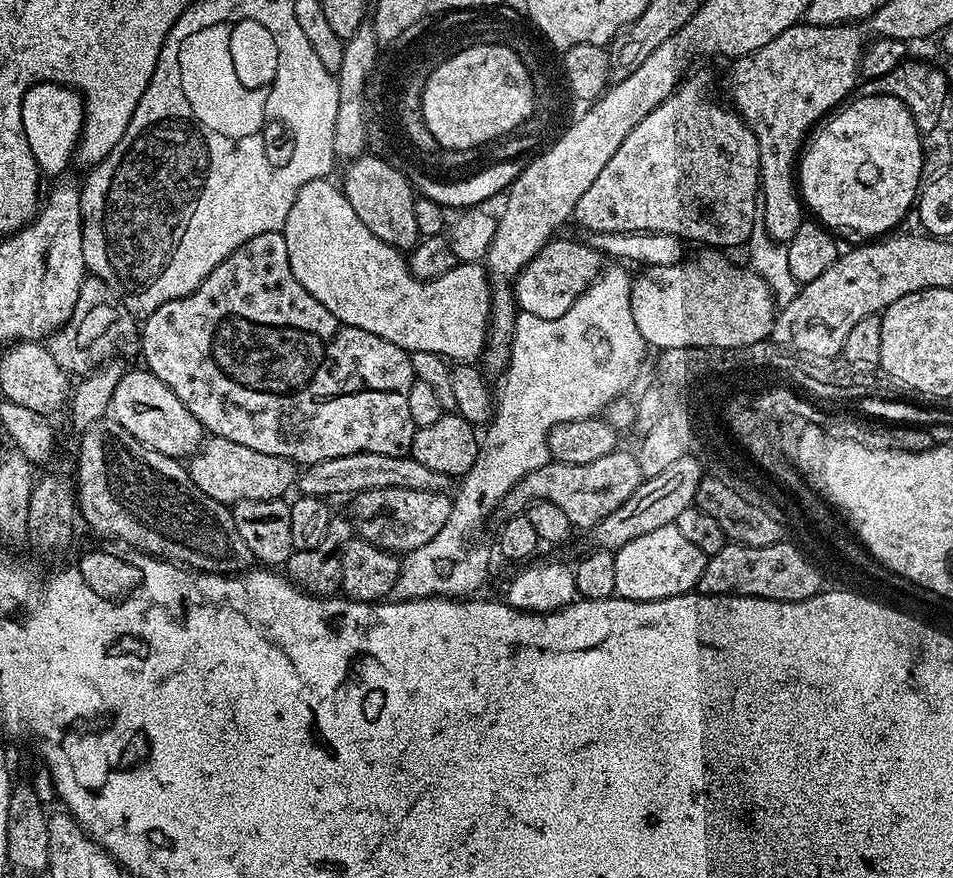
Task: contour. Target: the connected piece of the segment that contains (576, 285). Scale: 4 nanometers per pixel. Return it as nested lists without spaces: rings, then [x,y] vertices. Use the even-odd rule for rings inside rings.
[[[553,238],[516,276],[514,291],[519,311],[545,318],[566,314],[577,298],[596,281],[601,271],[602,257],[589,244],[581,239]]]

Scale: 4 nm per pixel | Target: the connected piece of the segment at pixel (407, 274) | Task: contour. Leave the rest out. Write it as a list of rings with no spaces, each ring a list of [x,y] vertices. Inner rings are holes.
[[[328,178],[306,182],[306,186],[298,190],[290,214],[286,214],[282,231],[294,278],[346,326],[358,326],[358,330],[378,334],[378,338],[394,342],[394,346],[409,354],[430,350],[430,354],[443,356],[449,362],[479,361],[488,339],[488,315],[492,305],[492,288],[485,265],[460,262],[454,270],[433,280],[414,278],[405,253],[370,234],[370,229],[354,214],[354,206],[350,206],[343,191],[332,182]]]

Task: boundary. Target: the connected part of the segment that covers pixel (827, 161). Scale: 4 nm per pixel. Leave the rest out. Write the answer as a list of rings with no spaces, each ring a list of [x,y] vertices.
[[[889,96],[853,99],[831,118],[825,119],[807,141],[798,160],[798,191],[807,211],[811,215],[813,212],[816,215],[813,217],[825,228],[849,228],[852,232],[861,232],[866,236],[864,238],[880,238],[891,233],[917,203],[922,187],[920,175],[923,161],[922,134],[918,126],[914,126],[914,118],[903,102]]]

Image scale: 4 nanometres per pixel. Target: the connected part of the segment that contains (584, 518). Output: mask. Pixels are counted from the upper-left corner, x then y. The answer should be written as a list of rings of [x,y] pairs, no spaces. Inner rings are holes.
[[[617,450],[606,454],[606,458],[598,458],[595,462],[582,462],[571,464],[570,462],[558,462],[552,460],[549,463],[538,466],[538,470],[530,470],[522,482],[515,484],[506,494],[502,502],[502,508],[508,514],[520,514],[527,509],[529,504],[535,504],[538,500],[549,500],[558,506],[570,518],[573,529],[590,530],[606,514],[611,514],[638,490],[642,483],[640,467],[635,455],[631,451]]]

